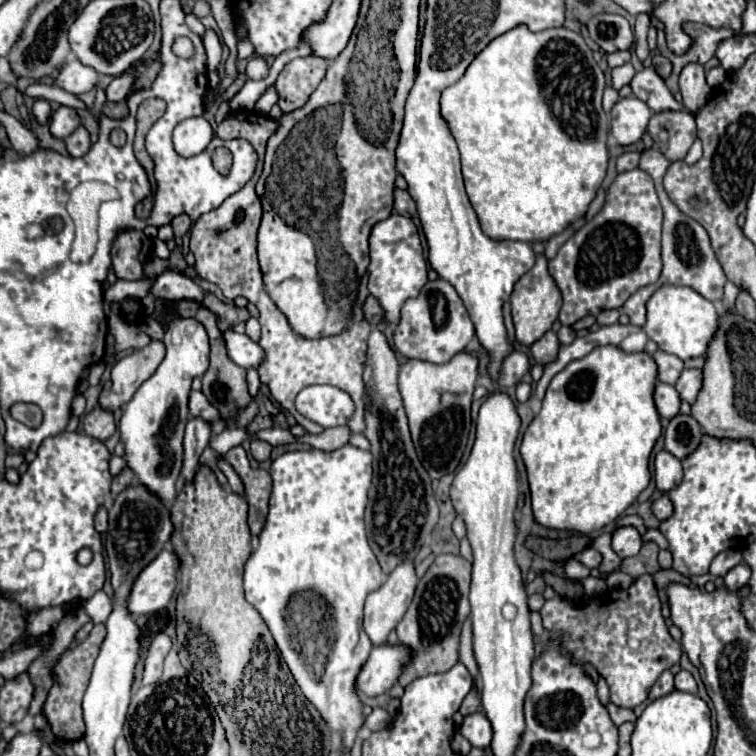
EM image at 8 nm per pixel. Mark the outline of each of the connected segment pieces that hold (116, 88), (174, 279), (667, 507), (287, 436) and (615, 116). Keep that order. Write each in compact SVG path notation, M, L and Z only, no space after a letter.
M134 70L134 72L124 72L124 74L116 76L116 78L108 84L108 88L106 88L106 98L108 98L110 102L120 102L120 100L124 100L124 98L132 92L132 86L134 86L136 78L138 78L138 70Z
M166 270L156 277L150 294L146 298L142 298L144 312L154 310L156 298L164 298L164 300L172 300L172 302L180 302L180 300L202 302L204 290L194 280L190 280L188 276L174 272L174 270Z
M662 494L660 498L656 498L656 500L652 502L652 514L654 514L658 520L666 520L666 516L670 516L672 510L674 510L674 508L672 508L672 504L670 504L670 500L668 500L666 494Z
M274 426L274 428L270 428L270 430L262 430L262 432L258 432L258 434L256 434L256 438L266 440L266 442L270 442L272 446L294 442L294 436L292 436L288 430L278 428L278 426Z
M636 96L620 98L610 112L612 136L620 146L636 144L646 132L650 116L652 116L652 110Z

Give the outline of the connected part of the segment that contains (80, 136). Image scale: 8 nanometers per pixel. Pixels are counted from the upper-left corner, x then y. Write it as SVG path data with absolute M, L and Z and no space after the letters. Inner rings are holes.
M78 126L76 132L66 138L66 146L68 146L70 156L74 156L74 158L84 156L90 150L90 134L88 134L88 144L86 144L86 128Z

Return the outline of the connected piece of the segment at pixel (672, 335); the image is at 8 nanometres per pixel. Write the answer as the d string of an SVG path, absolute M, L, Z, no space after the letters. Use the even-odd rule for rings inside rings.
M666 284L660 286L646 302L646 324L642 330L658 344L660 350L674 354L680 360L690 360L706 354L706 344L712 340L716 326L718 312L710 300L698 296L698 292L688 286Z

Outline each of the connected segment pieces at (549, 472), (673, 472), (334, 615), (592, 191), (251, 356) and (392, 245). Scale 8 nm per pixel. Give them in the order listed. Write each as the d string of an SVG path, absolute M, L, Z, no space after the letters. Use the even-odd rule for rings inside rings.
M616 346L594 348L580 360L572 360L550 382L540 412L524 432L520 454L526 464L534 520L544 528L578 530L592 534L614 522L650 484L648 460L654 442L662 434L654 408L654 384L658 368L646 352L628 354Z
M660 450L656 454L654 480L656 480L656 488L660 492L668 492L670 488L676 488L682 482L682 464L672 452Z
M344 444L334 452L316 448L292 450L272 460L270 476L272 494L266 524L258 534L258 548L252 550L244 564L246 600L268 624L304 696L322 712L330 730L342 732L342 742L348 752L358 728L364 724L362 702L354 692L354 676L372 650L366 632L362 632L364 600L384 582L384 574L368 546L364 530L364 508L372 484L372 454L352 444Z
M520 24L512 30L508 30L506 34L494 38L476 58L474 62L468 66L466 74L452 86L448 86L442 92L442 116L448 122L452 136L456 138L460 156L462 156L462 176L464 176L464 186L466 186L466 194L470 198L472 208L478 214L478 220L482 224L482 230L488 238L492 240L522 240L528 244L534 242L546 242L548 238L552 238L554 234L560 234L562 230L566 230L572 222L580 220L590 202L596 196L596 190L600 188L604 176L606 176L606 168L608 168L608 150L606 150L606 138L608 138L608 124L606 124L606 114L602 110L602 92L604 92L606 80L604 74L600 70L600 66L596 64L592 50L588 48L588 44L584 42L582 34L568 30L564 26L560 28L548 28L542 32L530 32L528 26ZM546 98L552 98L552 104L546 102Z
M228 330L224 332L224 340L228 346L228 356L242 368L258 368L266 360L264 348L258 342L252 342L246 334Z
M392 212L386 220L372 226L370 232L370 264L368 264L368 292L380 302L384 318L394 326L398 324L398 312L410 296L418 296L420 288L428 282L428 268L424 250L420 244L416 224Z

